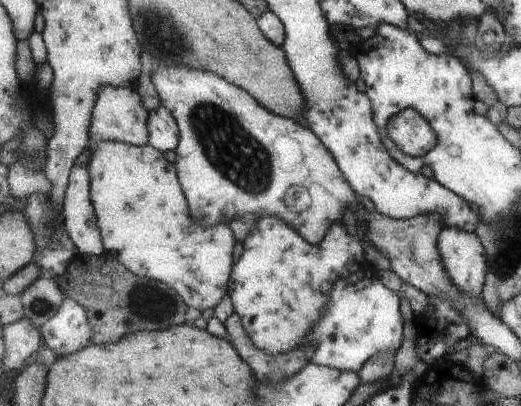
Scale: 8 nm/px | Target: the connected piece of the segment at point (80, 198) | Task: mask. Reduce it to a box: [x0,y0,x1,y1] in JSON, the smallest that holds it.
[64,164,107,256]

